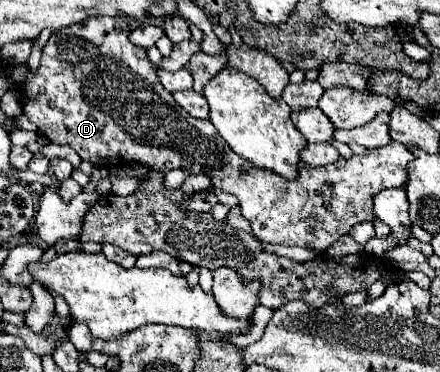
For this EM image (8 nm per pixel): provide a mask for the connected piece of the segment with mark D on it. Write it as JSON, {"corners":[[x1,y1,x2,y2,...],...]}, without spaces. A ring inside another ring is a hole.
{"corners":[[126,16,114,18,86,18,76,26,56,30,46,46,42,48,42,60,36,72,26,72,26,82,22,82,16,92,22,94,22,112,30,122,38,126,38,132,54,144,72,146,82,160,102,168,120,168,120,164,144,162,150,170,168,172,172,168,188,170,190,174,206,174,212,178,214,188,222,188,240,200,242,216,250,222,252,234,268,244,300,246,314,252,326,252,338,238,348,234,354,224,374,222,374,194,386,188,402,188,408,182,408,162,414,158,412,152,390,142,382,148,368,148,368,154,354,154,350,158,340,158,326,166,302,166,300,176,290,182,278,178,274,172,260,170,254,164,240,158,228,142,220,136,210,120,190,118,180,106,176,106,172,94,160,84,156,68,146,56,146,50,134,46,130,40,130,20]]}

